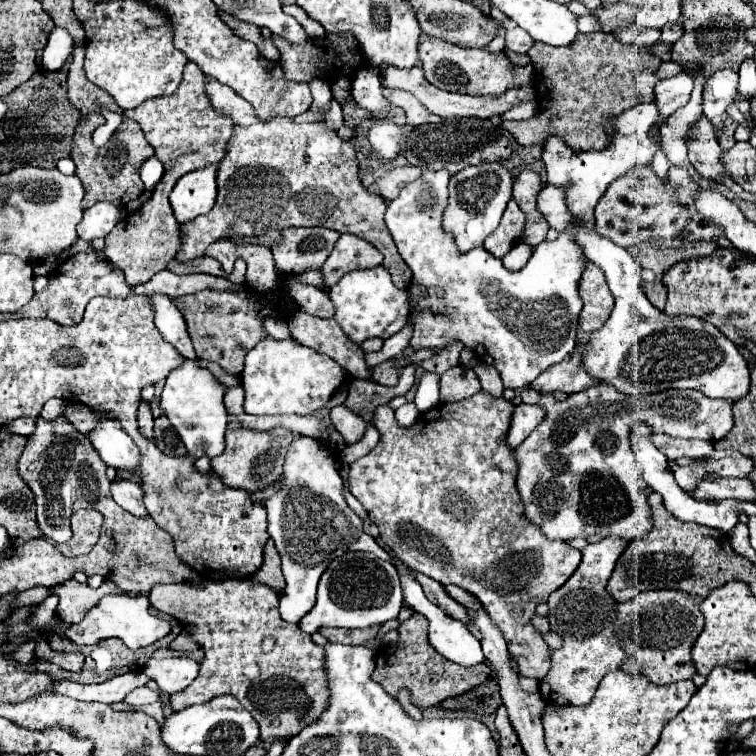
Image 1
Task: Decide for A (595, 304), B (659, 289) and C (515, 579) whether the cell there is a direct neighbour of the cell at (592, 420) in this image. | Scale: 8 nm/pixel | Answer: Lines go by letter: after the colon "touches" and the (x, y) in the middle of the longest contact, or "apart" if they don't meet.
A: apart
B: apart
C: touches (523, 505)

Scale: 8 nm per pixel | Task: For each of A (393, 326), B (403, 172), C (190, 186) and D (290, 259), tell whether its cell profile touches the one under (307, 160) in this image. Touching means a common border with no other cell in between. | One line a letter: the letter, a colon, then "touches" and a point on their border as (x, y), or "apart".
A: touches (391, 279)
B: touches (379, 194)
C: touches (215, 199)
D: touches (312, 226)

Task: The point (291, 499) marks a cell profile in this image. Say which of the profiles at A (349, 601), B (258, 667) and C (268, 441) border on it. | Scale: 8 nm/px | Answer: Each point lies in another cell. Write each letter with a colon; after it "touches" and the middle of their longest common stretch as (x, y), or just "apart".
A: touches (329, 564)
B: touches (280, 615)
C: touches (285, 456)

